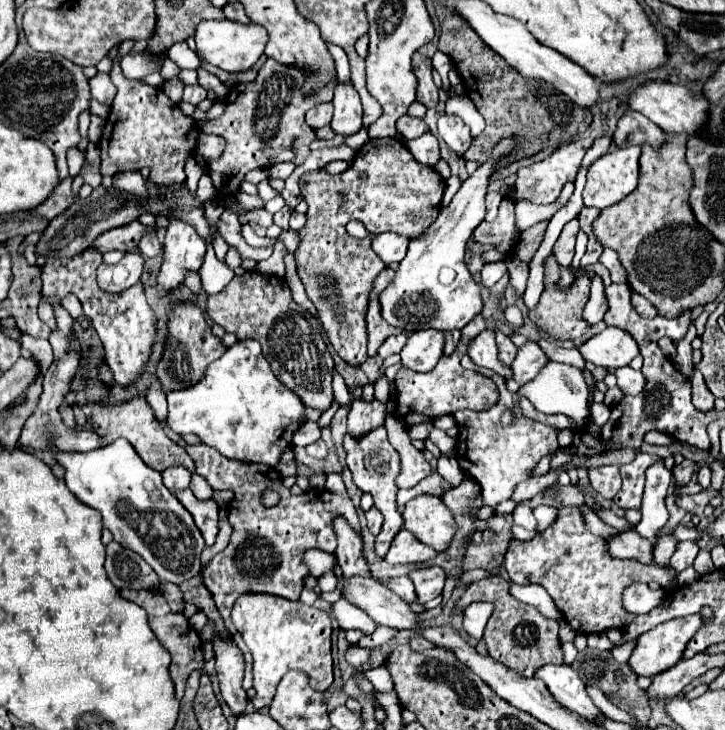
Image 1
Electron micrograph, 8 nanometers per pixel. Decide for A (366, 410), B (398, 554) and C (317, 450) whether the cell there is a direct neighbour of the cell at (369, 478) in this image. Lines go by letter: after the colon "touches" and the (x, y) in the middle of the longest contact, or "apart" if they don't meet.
A: touches (365, 434)
B: touches (392, 542)
C: apart

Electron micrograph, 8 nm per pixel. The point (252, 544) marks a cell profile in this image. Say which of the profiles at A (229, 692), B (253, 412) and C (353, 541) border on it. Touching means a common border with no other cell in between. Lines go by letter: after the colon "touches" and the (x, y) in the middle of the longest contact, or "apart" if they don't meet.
A: touches (244, 661)
B: touches (236, 459)
C: touches (336, 533)

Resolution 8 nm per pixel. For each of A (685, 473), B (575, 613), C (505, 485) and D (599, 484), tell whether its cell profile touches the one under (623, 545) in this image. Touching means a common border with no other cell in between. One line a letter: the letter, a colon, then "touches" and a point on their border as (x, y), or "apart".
A: apart
B: touches (626, 558)
C: apart
D: apart

